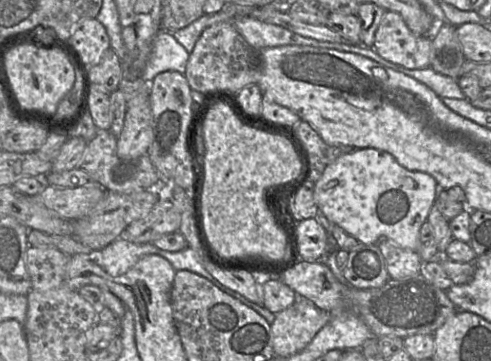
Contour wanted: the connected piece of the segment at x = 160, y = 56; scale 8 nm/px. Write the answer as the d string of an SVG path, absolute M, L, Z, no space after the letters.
M160 30L153 41L151 55L141 74L145 82L152 82L154 77L165 71L185 73L190 53L169 31Z

